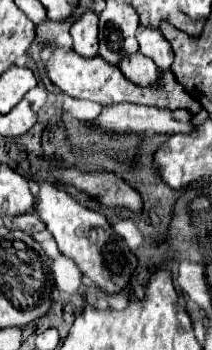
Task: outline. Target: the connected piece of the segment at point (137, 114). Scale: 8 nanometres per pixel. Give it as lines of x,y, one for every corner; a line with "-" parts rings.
118,103
104,107
98,125
112,131
136,131
136,133
166,133
166,135
186,135
196,131
192,123
194,113
188,109
156,109
146,105

